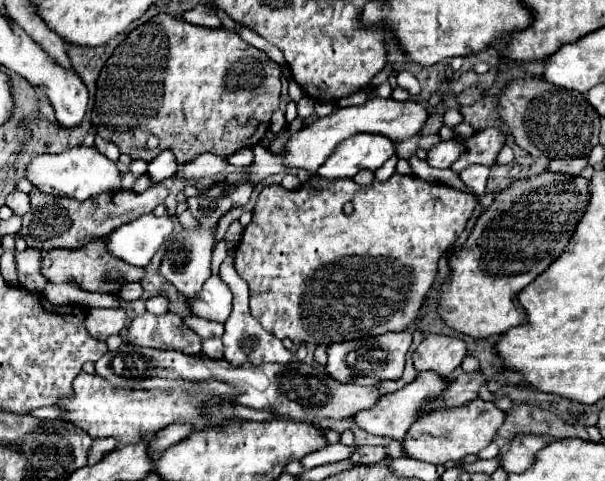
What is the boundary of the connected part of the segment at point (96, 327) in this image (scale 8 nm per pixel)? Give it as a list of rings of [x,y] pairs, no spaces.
[[[89,309],[85,311],[85,329],[93,339],[105,341],[111,333],[119,333],[125,327],[123,309]]]

